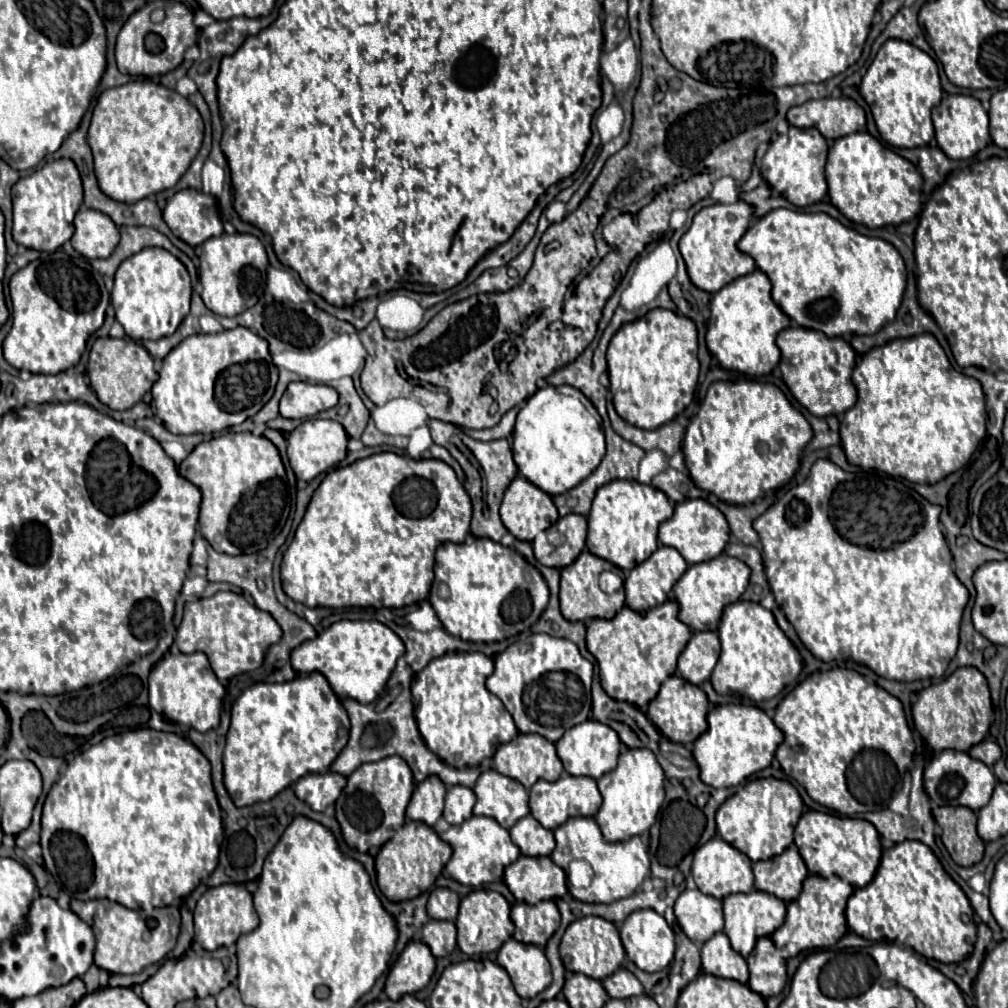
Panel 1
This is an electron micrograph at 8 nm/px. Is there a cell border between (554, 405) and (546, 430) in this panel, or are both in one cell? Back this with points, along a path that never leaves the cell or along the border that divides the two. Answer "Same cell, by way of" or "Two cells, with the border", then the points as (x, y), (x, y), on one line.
Same cell, by way of (548, 418)

